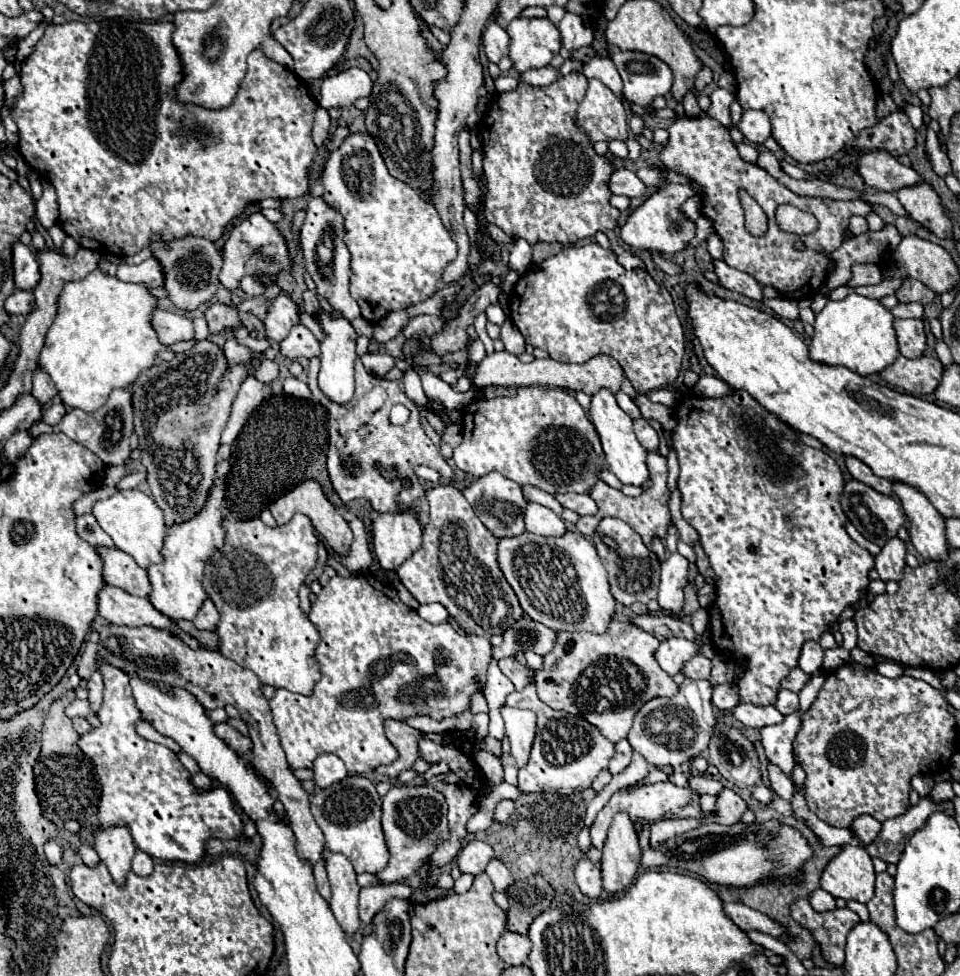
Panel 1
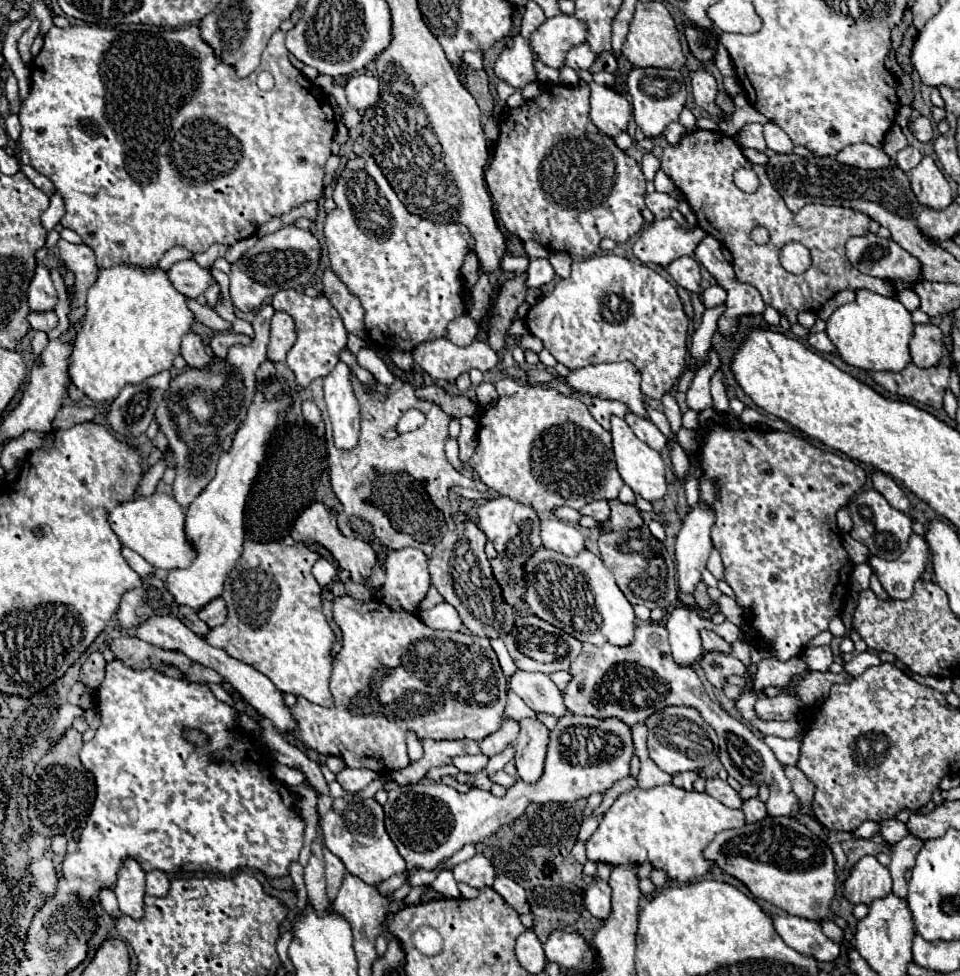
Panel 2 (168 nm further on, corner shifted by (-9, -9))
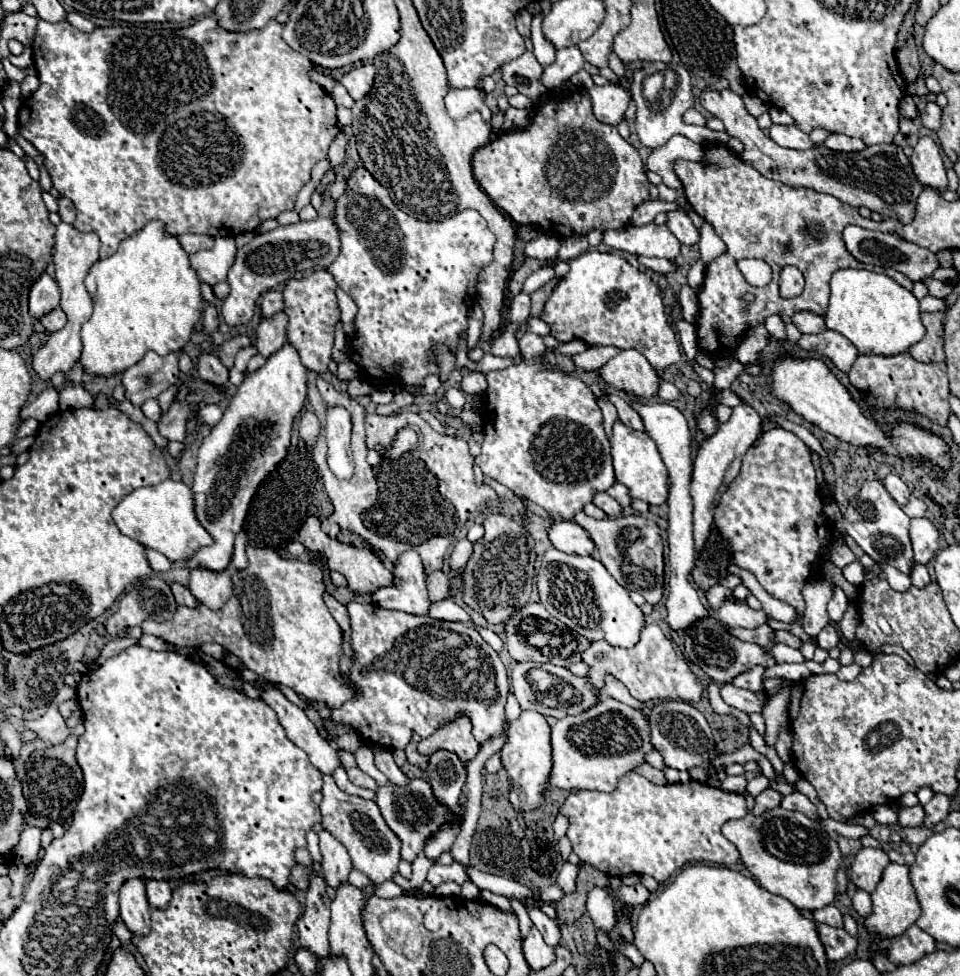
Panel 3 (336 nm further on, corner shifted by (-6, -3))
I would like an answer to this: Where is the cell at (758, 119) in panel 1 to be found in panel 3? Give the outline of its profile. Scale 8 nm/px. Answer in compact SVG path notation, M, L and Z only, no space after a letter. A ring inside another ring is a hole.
M773 124L769 128L769 136L783 148L799 148L799 150L809 150L815 144L811 142L807 132L801 132L797 126L777 126Z

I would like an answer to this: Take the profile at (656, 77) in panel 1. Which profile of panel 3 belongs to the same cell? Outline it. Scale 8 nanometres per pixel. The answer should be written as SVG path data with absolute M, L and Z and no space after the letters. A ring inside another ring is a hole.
M661 64L661 66L657 66L655 74L663 74L667 78L667 82L663 82L663 86L661 86L661 90L659 90L659 94L657 94L657 98L653 102L645 96L645 90L643 90L643 82L645 82L645 78L649 78L647 72L649 72L647 66L641 68L641 70L637 70L637 74L633 74L633 82L631 82L631 96L633 96L635 104L637 104L635 132L637 132L637 136L639 136L639 140L641 140L643 146L647 146L651 150L659 148L659 146L667 144L669 138L675 136L675 134L683 134L689 140L699 142L699 144L727 144L727 140L729 140L727 132L715 132L711 128L689 128L689 124L683 122L685 108L689 110L695 104L695 96L693 96L693 90L691 90L691 76L689 76L687 70L673 68L673 64Z

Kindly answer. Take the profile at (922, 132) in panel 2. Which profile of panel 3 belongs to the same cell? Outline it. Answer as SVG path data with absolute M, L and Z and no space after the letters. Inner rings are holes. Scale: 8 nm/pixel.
M927 102L925 112L919 114L921 122L923 122L927 128L931 128L931 130L939 130L939 126L941 126L941 116L943 116L943 110L937 106L937 102Z

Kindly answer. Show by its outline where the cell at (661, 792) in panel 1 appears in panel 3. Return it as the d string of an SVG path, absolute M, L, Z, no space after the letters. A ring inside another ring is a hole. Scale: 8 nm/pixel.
M627 772L615 792L591 792L591 790L577 790L569 794L569 798L561 804L559 814L569 818L567 838L571 840L573 852L585 862L595 866L597 870L609 876L629 876L629 874L647 874L653 876L659 884L667 882L681 866L689 862L715 862L715 864L737 864L741 860L739 850L721 834L721 826L727 820L743 818L747 814L747 802L741 794L725 792L721 788L713 788L701 782L687 782L687 784L663 784L657 786L647 778L639 776L637 772Z

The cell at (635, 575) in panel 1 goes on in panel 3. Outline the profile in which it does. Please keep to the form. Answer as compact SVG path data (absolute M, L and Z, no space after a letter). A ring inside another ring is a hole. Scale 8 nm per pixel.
M579 512L573 520L589 532L597 546L599 560L625 590L639 592L653 606L663 598L663 540L659 536L659 526L653 520L633 514L595 520L585 512Z

